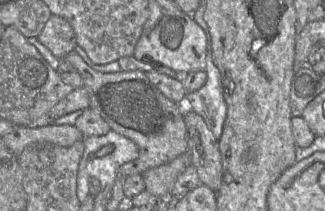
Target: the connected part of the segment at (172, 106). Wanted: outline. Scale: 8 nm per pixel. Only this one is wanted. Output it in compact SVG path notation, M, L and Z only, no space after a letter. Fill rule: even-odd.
M71 52L62 60L72 65L81 75L83 87L90 98L89 108L95 111L112 131L132 140L139 148L139 156L119 168L121 177L143 174L166 164L188 150L188 131L183 118L183 107L165 97L143 71L98 72Z

